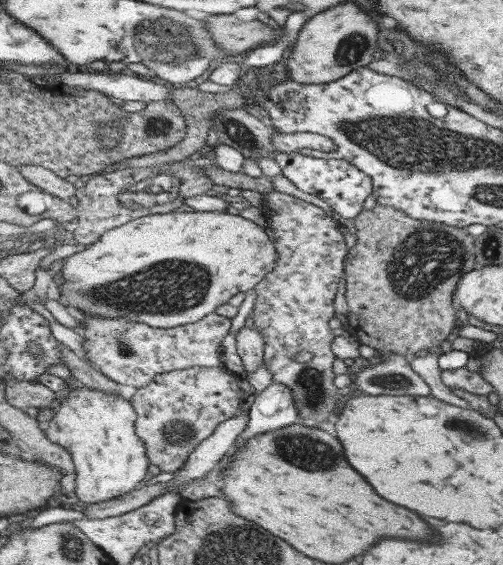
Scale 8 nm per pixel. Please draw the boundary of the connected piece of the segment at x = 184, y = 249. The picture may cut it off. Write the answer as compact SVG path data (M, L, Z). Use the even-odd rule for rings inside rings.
M190 211L190 212L177 212L166 214L149 214L148 216L142 216L140 218L131 220L127 224L117 226L113 228L99 240L97 243L93 243L91 247L85 247L85 251L81 253L75 253L75 255L68 256L64 259L62 271L60 273L64 276L64 283L58 286L61 302L63 305L71 310L74 310L76 314L78 311L81 313L87 313L87 315L93 315L93 317L111 317L111 319L117 319L119 317L127 317L128 321L145 323L147 326L162 328L163 330L171 330L175 327L183 325L190 325L202 321L201 319L207 317L207 315L217 311L217 307L226 305L231 299L235 297L237 293L249 292L249 290L255 289L259 283L266 279L266 276L271 274L276 267L276 262L279 257L279 251L275 247L277 241L271 240L271 237L267 235L265 228L256 225L253 221L245 219L245 217L232 215L229 212L213 212L213 211Z

